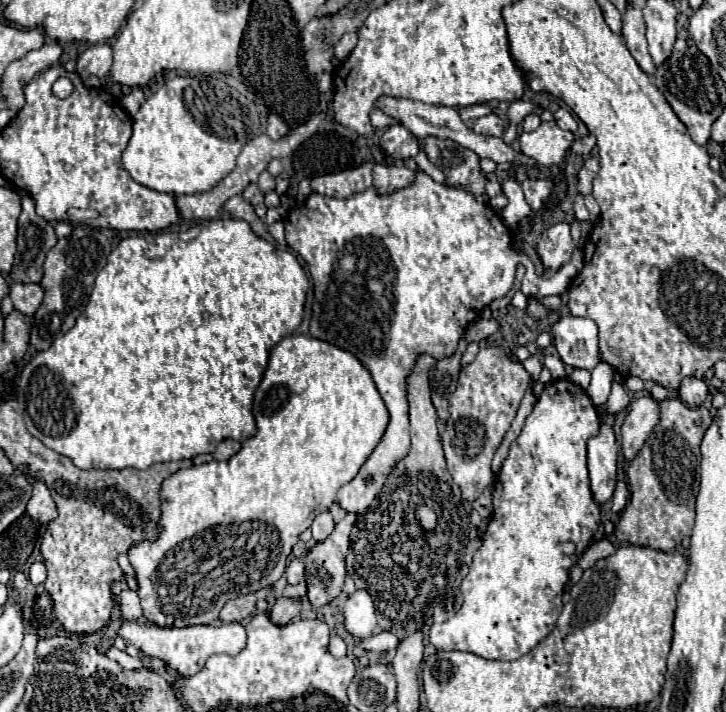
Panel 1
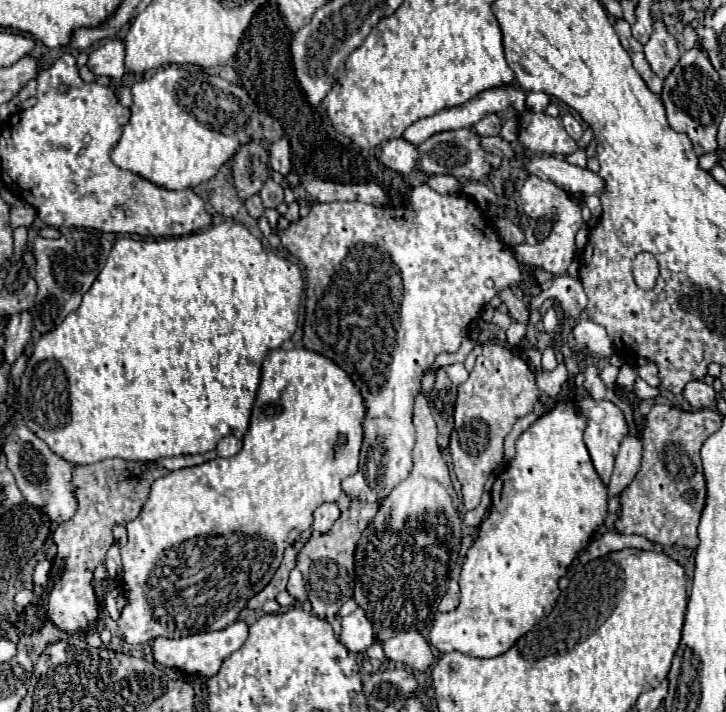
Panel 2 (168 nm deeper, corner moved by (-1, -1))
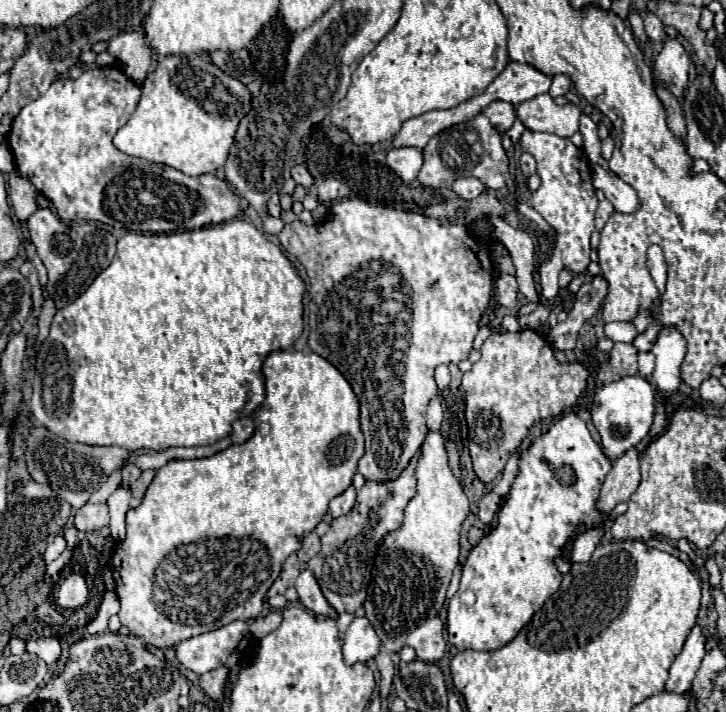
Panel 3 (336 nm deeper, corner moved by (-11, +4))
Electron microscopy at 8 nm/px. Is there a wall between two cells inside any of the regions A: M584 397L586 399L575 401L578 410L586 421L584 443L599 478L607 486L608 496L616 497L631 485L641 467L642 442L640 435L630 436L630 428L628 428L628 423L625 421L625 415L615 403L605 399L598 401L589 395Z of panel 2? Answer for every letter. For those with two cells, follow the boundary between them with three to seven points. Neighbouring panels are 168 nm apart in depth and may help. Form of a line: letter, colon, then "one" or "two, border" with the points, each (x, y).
A: two, border (628, 434), (620, 441), (618, 451), (614, 456), (612, 472), (606, 484)

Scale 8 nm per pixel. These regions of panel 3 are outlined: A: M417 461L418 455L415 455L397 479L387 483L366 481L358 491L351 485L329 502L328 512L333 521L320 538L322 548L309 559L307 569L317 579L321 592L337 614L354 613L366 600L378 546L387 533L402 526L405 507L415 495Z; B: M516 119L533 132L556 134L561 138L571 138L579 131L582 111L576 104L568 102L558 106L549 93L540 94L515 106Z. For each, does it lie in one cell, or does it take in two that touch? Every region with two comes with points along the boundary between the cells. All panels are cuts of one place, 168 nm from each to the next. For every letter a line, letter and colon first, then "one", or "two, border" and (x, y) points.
A: two, border (356, 491), (355, 501), (350, 509), (333, 519)
B: one

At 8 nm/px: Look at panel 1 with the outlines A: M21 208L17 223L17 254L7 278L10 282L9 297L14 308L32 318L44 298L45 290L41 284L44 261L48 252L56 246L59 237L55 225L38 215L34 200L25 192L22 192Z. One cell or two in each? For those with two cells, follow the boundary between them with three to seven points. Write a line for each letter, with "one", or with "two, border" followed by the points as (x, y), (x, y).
A: two, border (10, 283), (14, 281), (40, 283)

